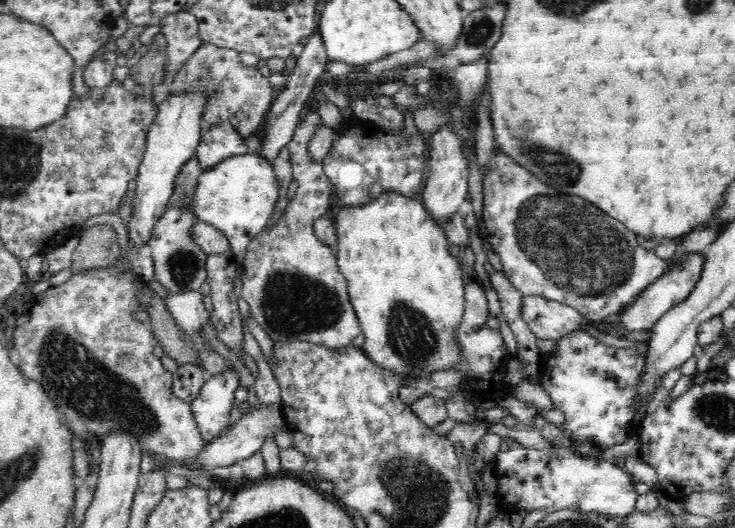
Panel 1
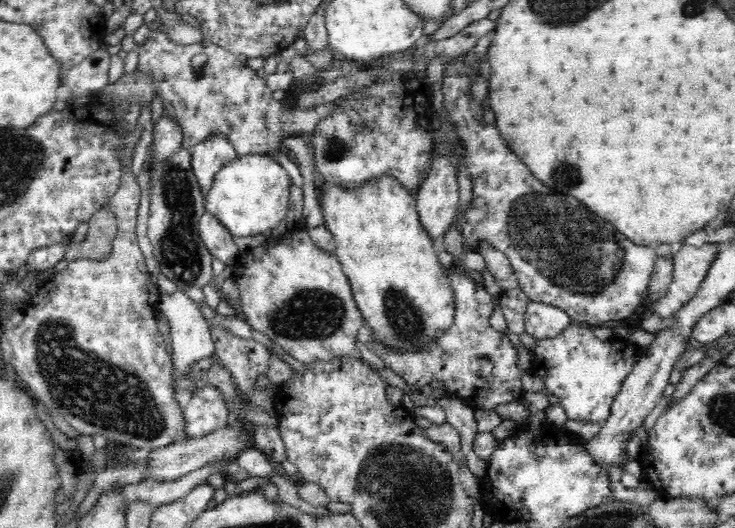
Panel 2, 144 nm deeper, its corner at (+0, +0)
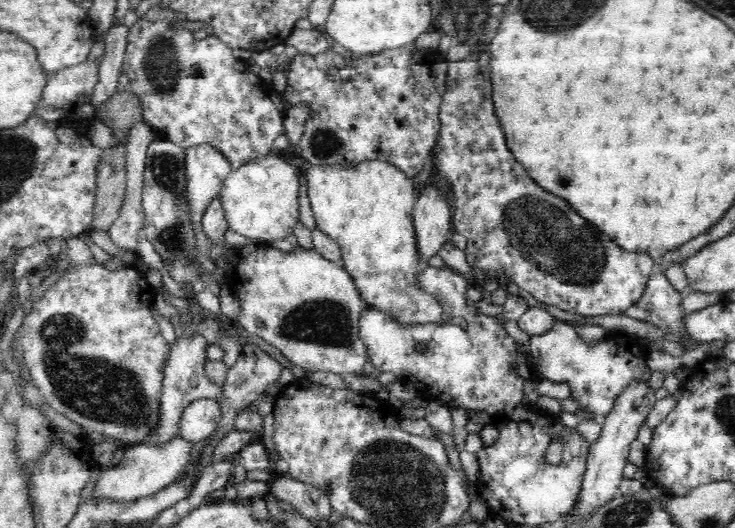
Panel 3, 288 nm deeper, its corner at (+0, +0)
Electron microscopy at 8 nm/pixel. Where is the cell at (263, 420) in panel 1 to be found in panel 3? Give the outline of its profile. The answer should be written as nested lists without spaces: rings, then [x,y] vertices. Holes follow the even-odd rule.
[[[172,438],[164,446],[154,444],[140,444],[126,450],[122,462],[118,466],[112,466],[112,470],[104,470],[104,474],[98,478],[94,498],[112,498],[112,500],[134,500],[158,494],[172,482],[180,480],[180,474],[190,472],[190,458],[192,458],[194,444],[184,438]]]

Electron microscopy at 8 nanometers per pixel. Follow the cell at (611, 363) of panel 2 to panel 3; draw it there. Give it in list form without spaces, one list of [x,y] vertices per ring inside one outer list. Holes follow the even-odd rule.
[[[558,320],[552,332],[548,332],[544,336],[532,336],[532,340],[530,340],[528,348],[530,348],[532,368],[536,370],[534,378],[548,378],[550,382],[556,382],[556,384],[568,384],[570,390],[572,390],[572,400],[576,400],[586,412],[600,414],[600,416],[606,418],[608,412],[612,410],[612,404],[614,404],[616,396],[620,392],[624,392],[624,388],[628,388],[628,382],[634,376],[642,376],[642,378],[652,376],[652,370],[648,366],[648,350],[642,348],[642,344],[638,340],[640,338],[634,338],[634,336],[628,336],[628,334],[610,334],[602,342],[586,344],[584,336],[578,334],[576,324]]]

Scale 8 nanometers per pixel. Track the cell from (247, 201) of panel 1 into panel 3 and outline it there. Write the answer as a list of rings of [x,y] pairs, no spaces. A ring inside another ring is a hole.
[[[270,154],[266,158],[250,158],[240,168],[234,168],[224,178],[218,190],[218,200],[230,230],[258,244],[270,244],[294,234],[294,228],[300,222],[298,192],[300,180],[296,176],[296,168],[284,162],[278,154]]]

